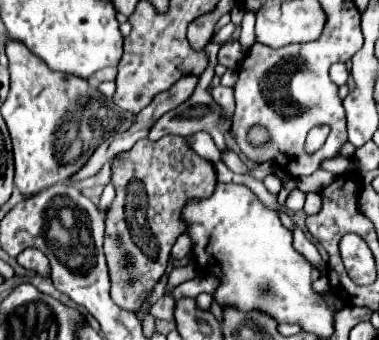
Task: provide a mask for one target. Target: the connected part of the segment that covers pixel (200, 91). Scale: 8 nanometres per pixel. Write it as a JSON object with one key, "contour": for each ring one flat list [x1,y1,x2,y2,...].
{"contour":[[206,44,206,46,204,46,204,52,208,54,208,68,202,72,202,78,200,78,200,82,198,82,196,92,192,94,190,100,186,100,184,104,180,104,180,106,174,108,172,112,166,112,162,118,158,118,158,120,154,122,154,126,150,128,150,132,148,132,148,140,160,140,160,138,166,136,166,134,190,136,190,134,194,134,194,132,198,132,198,130,206,130,206,132,210,132,210,136,214,138,216,146,218,146,222,152,226,150,224,134,230,130,230,122,222,122,222,120,220,120,220,108,218,108,218,104,212,100,212,96,208,94,208,90,206,90,206,88,210,86,212,78,214,78,214,68,216,68,216,64,218,64,218,60,216,60,218,50,220,50,220,44]]}

